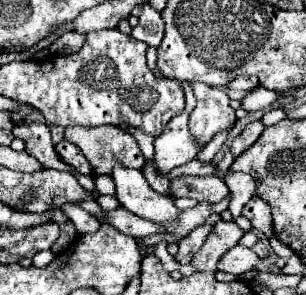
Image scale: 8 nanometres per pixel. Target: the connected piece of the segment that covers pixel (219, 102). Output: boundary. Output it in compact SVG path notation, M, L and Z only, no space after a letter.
M194 82L192 90L198 98L196 108L190 114L190 132L200 146L206 146L218 132L230 130L236 122L230 98L222 88L212 88L202 82Z

